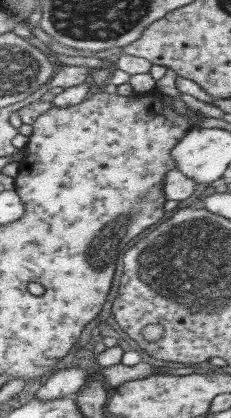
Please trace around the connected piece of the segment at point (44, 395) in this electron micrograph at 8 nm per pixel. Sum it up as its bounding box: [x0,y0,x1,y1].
[37,368,90,401]

